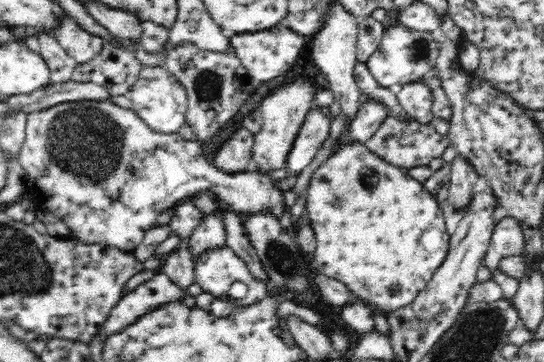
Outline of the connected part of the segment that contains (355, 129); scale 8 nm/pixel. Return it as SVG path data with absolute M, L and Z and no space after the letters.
M369 99L360 105L359 110L345 126L339 138L335 138L335 144L331 150L335 153L340 147L346 145L365 145L387 115L388 112L382 104Z

